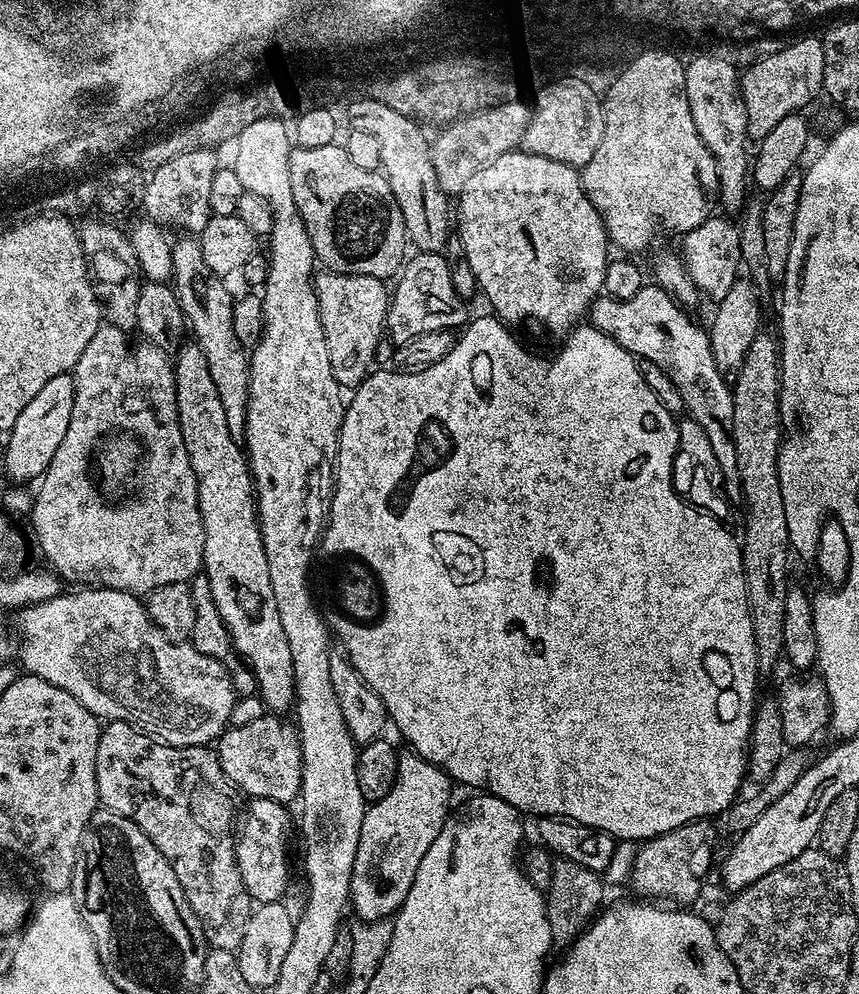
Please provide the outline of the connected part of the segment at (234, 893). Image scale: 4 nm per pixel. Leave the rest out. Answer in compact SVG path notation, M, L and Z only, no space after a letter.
M109 720L100 729L100 741L98 742L98 754L96 755L96 785L100 795L100 804L109 808L112 812L117 812L123 816L128 816L141 830L158 846L158 850L170 862L174 874L178 874L178 882L182 882L182 890L204 927L204 937L208 940L212 948L236 952L242 942L242 934L246 934L246 922L250 922L254 911L254 901L246 886L242 882L242 874L238 874L236 865L236 838L234 835L234 825L238 820L238 808L232 805L232 800L228 797L229 789L226 787L224 771L220 761L216 759L215 751L211 747L201 746L198 748L175 748L163 742L157 742L147 732L136 727L135 724L127 724L121 720Z

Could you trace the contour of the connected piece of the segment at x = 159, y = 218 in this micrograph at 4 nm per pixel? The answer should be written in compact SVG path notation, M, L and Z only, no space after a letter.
M211 148L190 150L152 172L147 177L148 185L144 188L143 215L168 230L185 228L185 233L199 233L213 215L210 206L210 184L214 182L218 167L216 154Z

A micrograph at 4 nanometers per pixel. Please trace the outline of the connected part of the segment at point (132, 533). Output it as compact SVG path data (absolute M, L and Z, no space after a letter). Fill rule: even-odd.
M107 322L101 323L101 326L99 330L96 331L94 334L94 338L90 338L89 344L86 346L86 350L82 350L82 358L78 358L78 362L76 363L76 367L72 369L70 375L72 377L72 381L74 382L74 411L70 414L70 426L66 428L66 435L62 438L62 442L58 445L58 450L54 450L54 458L50 458L50 466L47 470L44 471L44 475L42 479L39 481L38 489L34 492L34 499L32 501L32 508L30 513L30 520L32 520L32 532L34 535L36 535L36 544L38 547L40 547L40 552L42 555L45 556L46 559L49 560L47 563L51 565L53 569L65 581L68 580L84 580L80 582L98 582L99 587L102 588L113 588L114 590L118 590L119 592L130 592L133 594L147 594L152 591L154 591L156 588L161 588L162 586L166 586L167 584L188 584L189 581L191 581L192 577L197 575L203 569L204 567L204 531L202 530L202 514L200 513L200 507L198 506L198 482L194 478L194 470L190 466L190 454L186 454L186 442L182 440L182 426L180 425L180 419L178 418L178 406L176 405L176 370L173 364L173 361L170 359L169 353L165 351L163 348L159 348L158 345L151 343L151 342L140 342L140 345L137 346L137 348L131 348L130 345L128 345L128 336L129 333L125 331L125 329L122 329L118 327L117 324L110 324ZM115 428L125 428L128 433L131 434L139 443L142 445L142 464L144 460L144 481L140 484L140 493L137 494L136 497L133 498L133 500L128 500L125 502L125 504L107 504L106 501L103 500L102 497L100 497L100 492L98 489L96 489L96 484L94 481L92 481L92 472L94 476L94 460L92 464L92 455L97 452L98 449L101 447L100 444L100 436L108 436L111 437L113 433L112 431L115 430Z

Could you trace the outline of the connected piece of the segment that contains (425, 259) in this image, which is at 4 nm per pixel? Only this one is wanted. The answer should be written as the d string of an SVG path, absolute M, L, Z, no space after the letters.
M439 252L415 253L416 257L405 263L394 287L390 292L388 306L387 339L396 344L408 344L415 336L424 336L427 332L440 332L443 328L460 330L469 323L469 305L461 300L450 280L450 266Z

